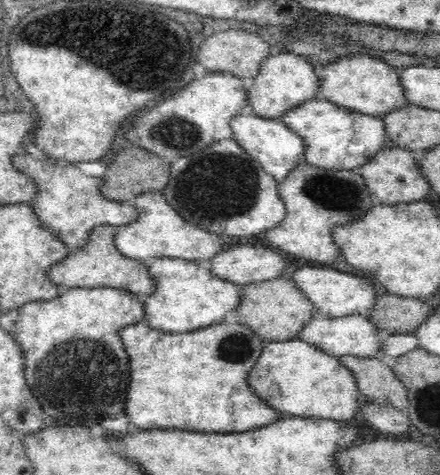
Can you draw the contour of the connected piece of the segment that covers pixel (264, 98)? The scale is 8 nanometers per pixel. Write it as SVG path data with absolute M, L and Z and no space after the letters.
M286 52L270 54L260 66L258 74L247 84L247 108L251 114L279 120L283 113L319 97L319 77L308 58Z

